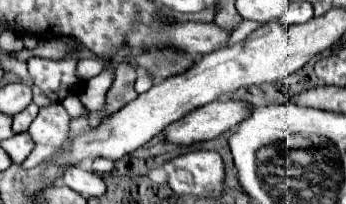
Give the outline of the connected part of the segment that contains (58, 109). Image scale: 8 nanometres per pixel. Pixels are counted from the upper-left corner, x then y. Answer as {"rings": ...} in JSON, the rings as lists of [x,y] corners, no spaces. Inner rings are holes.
{"rings":[[[61,104],[41,108],[37,118],[29,126],[29,134],[35,142],[35,148],[21,166],[29,170],[43,164],[47,158],[51,158],[51,154],[59,154],[59,150],[63,150],[63,146],[67,144],[69,122],[71,118]]]}

